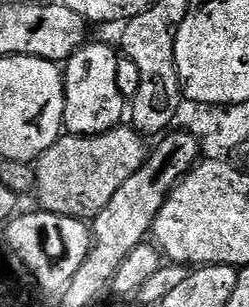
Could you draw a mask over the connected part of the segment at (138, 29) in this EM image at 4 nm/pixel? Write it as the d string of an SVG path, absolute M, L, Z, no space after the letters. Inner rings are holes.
M133 17L127 24L121 37L122 43L126 46L125 51L131 55L135 47L157 47L160 49L147 49L143 53L139 65L139 75L143 79L133 99L129 111L129 119L132 127L140 134L144 134L147 127L139 123L139 115L143 115L143 107L171 107L176 110L182 100L182 87L179 84L179 71L176 69L175 61L175 37L176 31L167 31L171 23L163 23L163 19L141 19ZM151 27L151 31L147 31Z

